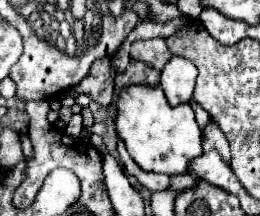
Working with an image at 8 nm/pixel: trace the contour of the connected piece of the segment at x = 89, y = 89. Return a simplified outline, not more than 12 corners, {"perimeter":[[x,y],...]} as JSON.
{"perimeter":[[114,56],[92,64],[90,74],[70,88],[70,96],[88,94],[110,106],[114,92]]}

